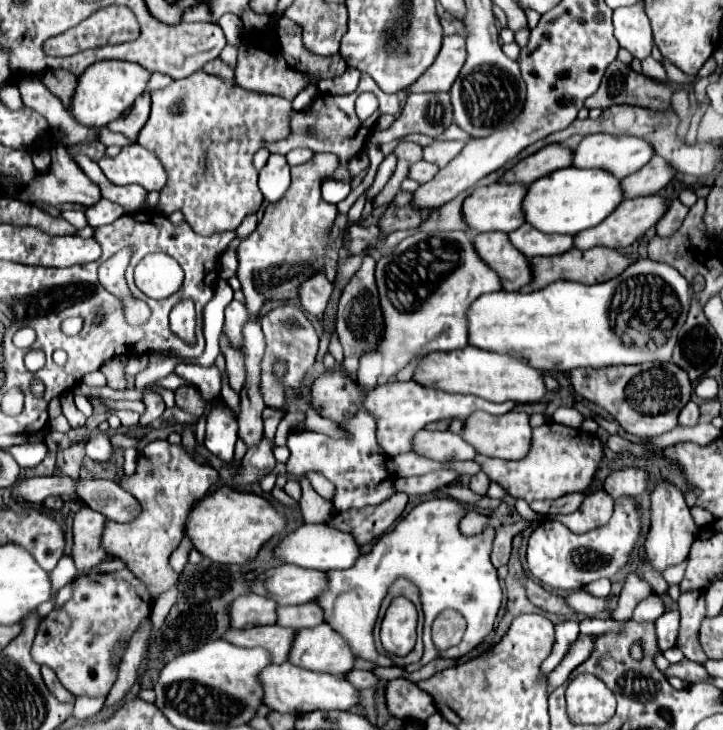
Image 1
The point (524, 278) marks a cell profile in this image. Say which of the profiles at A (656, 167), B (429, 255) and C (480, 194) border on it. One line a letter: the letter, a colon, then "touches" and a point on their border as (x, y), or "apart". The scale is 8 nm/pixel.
A: apart
B: touches (486, 263)
C: touches (492, 231)

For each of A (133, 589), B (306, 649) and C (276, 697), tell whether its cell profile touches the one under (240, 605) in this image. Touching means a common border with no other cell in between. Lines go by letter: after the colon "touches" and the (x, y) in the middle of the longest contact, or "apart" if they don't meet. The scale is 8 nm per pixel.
A: apart
B: apart
C: apart

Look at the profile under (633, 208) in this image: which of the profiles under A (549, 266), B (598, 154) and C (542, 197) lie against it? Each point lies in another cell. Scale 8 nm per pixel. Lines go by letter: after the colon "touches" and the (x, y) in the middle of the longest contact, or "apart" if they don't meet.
A: touches (600, 245)
B: apart
C: touches (600, 221)

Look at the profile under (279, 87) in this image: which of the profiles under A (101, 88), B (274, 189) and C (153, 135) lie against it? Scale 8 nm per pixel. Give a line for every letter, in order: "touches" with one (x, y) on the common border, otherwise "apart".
A: apart
B: apart
C: touches (260, 93)

